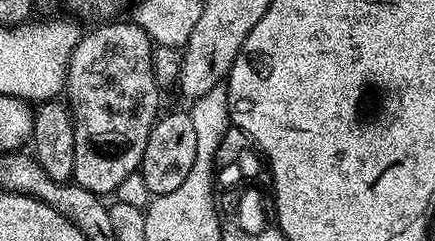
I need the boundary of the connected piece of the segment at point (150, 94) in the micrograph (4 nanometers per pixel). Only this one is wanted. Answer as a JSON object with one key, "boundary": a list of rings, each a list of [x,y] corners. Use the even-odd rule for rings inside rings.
{"boundary":[[[117,22],[100,23],[103,25],[82,35],[69,59],[69,72],[65,76],[63,89],[73,113],[75,134],[73,180],[79,186],[98,194],[116,193],[119,182],[123,182],[127,174],[140,169],[143,150],[147,150],[147,138],[151,134],[153,124],[159,119],[157,107],[160,106],[163,96],[153,73],[155,47],[153,41],[135,22],[113,23]]]}

